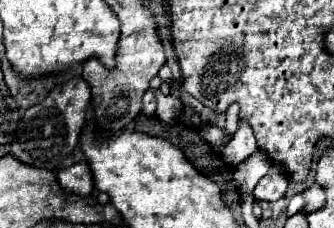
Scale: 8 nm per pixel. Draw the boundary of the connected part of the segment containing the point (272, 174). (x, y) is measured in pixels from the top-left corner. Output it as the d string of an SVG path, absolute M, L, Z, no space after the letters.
M274 166L268 170L268 174L264 174L258 184L254 186L254 198L258 200L266 200L266 202L276 202L278 198L284 196L286 192L286 178L280 174L280 170L276 170Z

